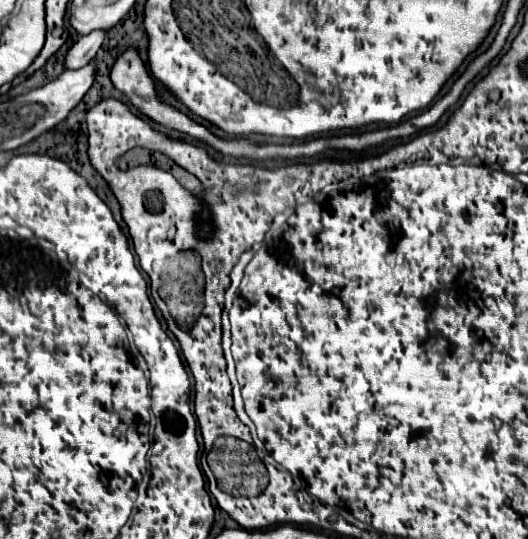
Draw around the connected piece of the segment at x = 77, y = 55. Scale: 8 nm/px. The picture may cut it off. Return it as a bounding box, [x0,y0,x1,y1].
[64,32,106,70]

